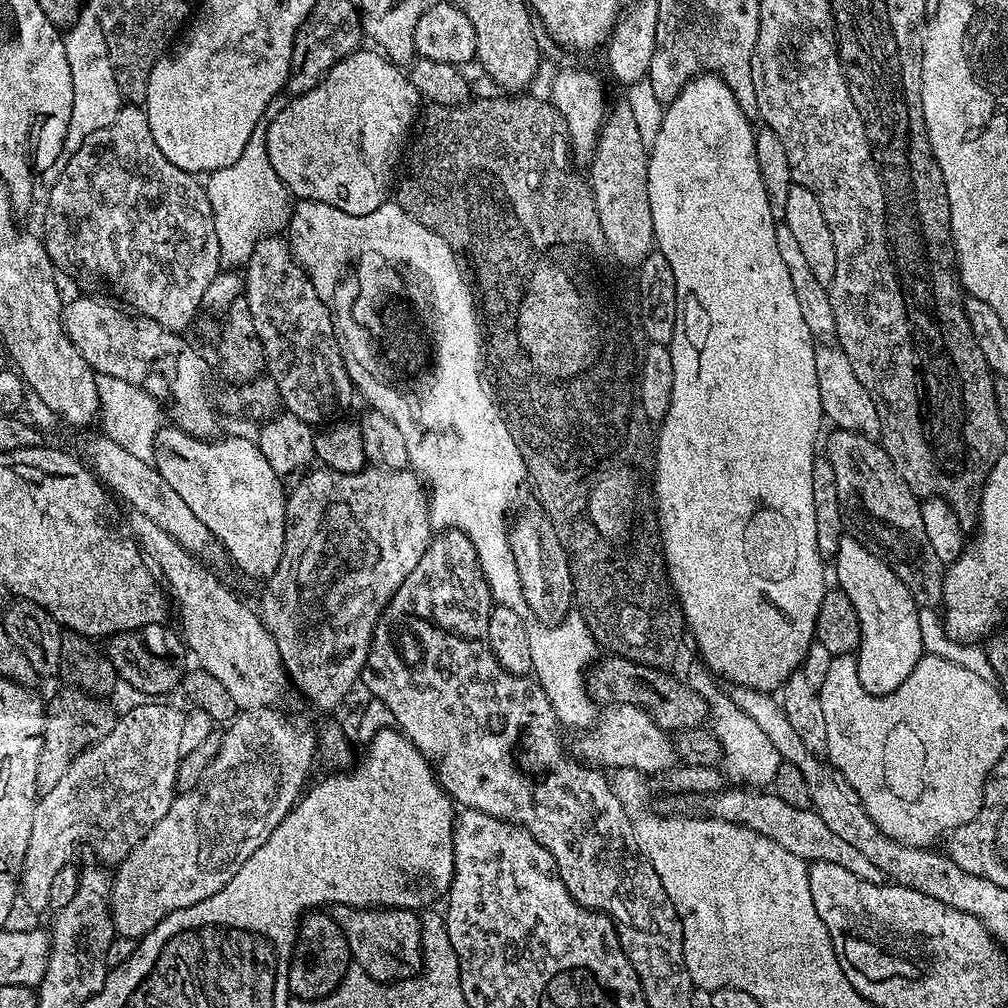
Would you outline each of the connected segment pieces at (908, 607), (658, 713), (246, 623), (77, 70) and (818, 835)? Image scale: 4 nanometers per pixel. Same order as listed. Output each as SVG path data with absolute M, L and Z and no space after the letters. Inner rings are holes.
M841 540L834 564L835 583L848 595L850 602L854 602L854 610L858 610L860 646L855 653L858 682L862 682L864 689L872 696L896 692L898 686L910 678L920 657L925 655L922 629L918 627L920 608L910 590L906 590L906 582L902 582L902 578L890 570L887 562L878 558L859 540Z
M611 654L597 659L588 670L586 683L588 693L600 706L629 704L644 708L656 719L658 726L669 734L684 732L687 728L699 728L708 719L708 706L698 693L690 690L678 675L671 676L671 671L645 664L636 664L621 656Z
M133 511L129 513L129 517L130 530L138 537L137 545L145 557L155 565L157 571L162 571L161 579L164 578L163 583L173 600L175 609L177 606L180 614L182 622L180 633L199 667L204 668L208 674L214 674L214 678L218 678L218 682L226 686L226 691L230 693L230 698L234 698L237 709L251 710L261 706L279 705L279 700L284 696L284 687L290 684L290 677L284 666L284 660L281 658L281 652L272 635L266 630L259 613L240 600L208 568L210 566L207 563L191 555L176 539L171 538L166 530L157 526L150 518Z
M87 10L81 11L80 17L72 23L72 27L63 33L66 58L70 62L70 74L74 78L74 106L70 110L70 126L64 139L62 150L56 159L56 168L66 166L66 162L86 142L94 130L102 130L102 126L110 126L122 107L122 97L118 90L118 82L114 78L114 70L110 66L110 58L106 50L106 38L102 34L102 26Z
M732 786L723 792L702 793L693 795L691 811L698 816L709 816L712 820L734 822L738 826L746 826L762 838L770 838L770 842L778 842L782 850L790 850L790 854L798 854L806 862L834 862L834 866L843 866L850 874L858 874L866 882L885 883L885 876L866 854L861 854L854 846L844 841L839 834L834 834L822 818L813 812L811 807L799 808L782 802L771 790L749 790L744 786Z

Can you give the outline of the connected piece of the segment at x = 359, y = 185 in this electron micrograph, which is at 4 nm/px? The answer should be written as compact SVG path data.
M357 50L351 52L346 58L336 61L336 65L328 71L327 78L318 86L314 86L314 90L310 90L301 96L292 96L289 99L289 104L272 121L270 121L271 119L267 121L266 131L264 133L266 150L270 154L270 166L274 166L274 174L278 174L278 178L282 178L282 182L288 187L288 191L293 197L299 198L300 200L317 200L326 206L334 206L351 216L374 214L374 210L378 210L378 206L389 203L390 197L394 192L394 176L392 180L392 173L395 170L397 173L398 170L398 166L396 168L395 164L392 163L392 156L398 155L399 152L401 155L402 144L400 148L400 140L405 139L404 141L407 141L409 139L410 133L417 123L418 113L422 108L420 91L413 86L412 79L401 65L392 63L387 56L381 54L379 51L364 51Z

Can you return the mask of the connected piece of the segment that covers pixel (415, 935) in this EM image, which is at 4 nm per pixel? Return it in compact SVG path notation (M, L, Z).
M363 908L335 909L336 923L340 925L342 934L350 946L355 967L361 968L370 978L374 978L380 984L408 980L411 976L418 976L424 971L424 934L425 925L420 925L420 920L415 911L410 908L385 908L383 910L365 910Z

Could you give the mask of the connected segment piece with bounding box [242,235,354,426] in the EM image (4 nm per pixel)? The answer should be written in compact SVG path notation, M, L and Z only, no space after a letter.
M275 235L260 240L258 246L254 246L254 254L250 254L244 274L242 296L250 306L254 326L258 329L258 338L262 338L262 350L268 359L266 372L274 378L278 386L283 407L291 415L313 426L323 425L329 418L343 413L340 411L351 402L352 394L354 395L354 385L344 365L336 325L333 324L330 310L324 305L318 290L314 290L308 273L293 256L287 239Z

